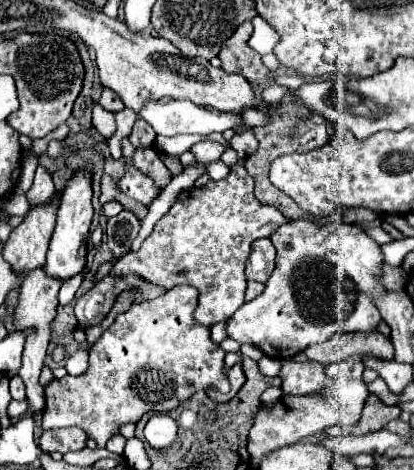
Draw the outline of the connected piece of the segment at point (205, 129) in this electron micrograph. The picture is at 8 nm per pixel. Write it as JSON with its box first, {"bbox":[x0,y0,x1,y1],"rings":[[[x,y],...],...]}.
{"bbox":[138,100,246,136],"rings":[[[150,100],[144,104],[144,108],[138,112],[142,120],[146,120],[158,136],[176,136],[176,134],[208,134],[208,132],[226,132],[234,130],[234,134],[246,130],[246,124],[242,122],[242,112],[216,112],[208,108],[200,108],[192,104],[190,100],[171,100],[169,103]]]}

